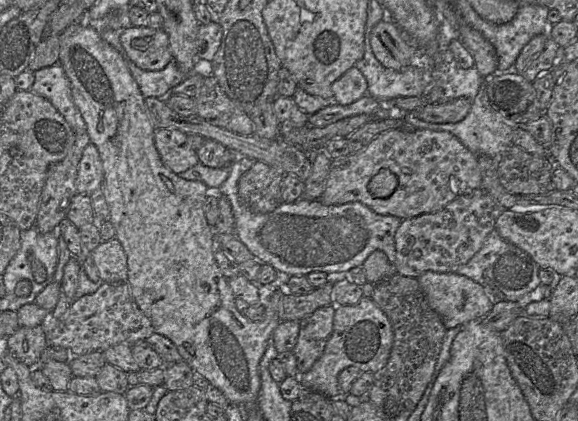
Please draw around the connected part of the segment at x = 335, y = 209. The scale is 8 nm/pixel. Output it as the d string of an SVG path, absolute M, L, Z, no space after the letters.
M237 157L229 165L227 179L217 190L212 191L217 191L218 196L223 195L229 200L235 221L235 235L259 262L267 263L289 276L306 276L321 271L331 277L338 277L338 274L362 266L368 256L377 250L384 252L394 264L395 233L403 220L392 215L377 214L361 202L325 205L320 199L302 197L292 203L282 202L270 213L251 212L239 198L238 181L254 162L248 157Z

